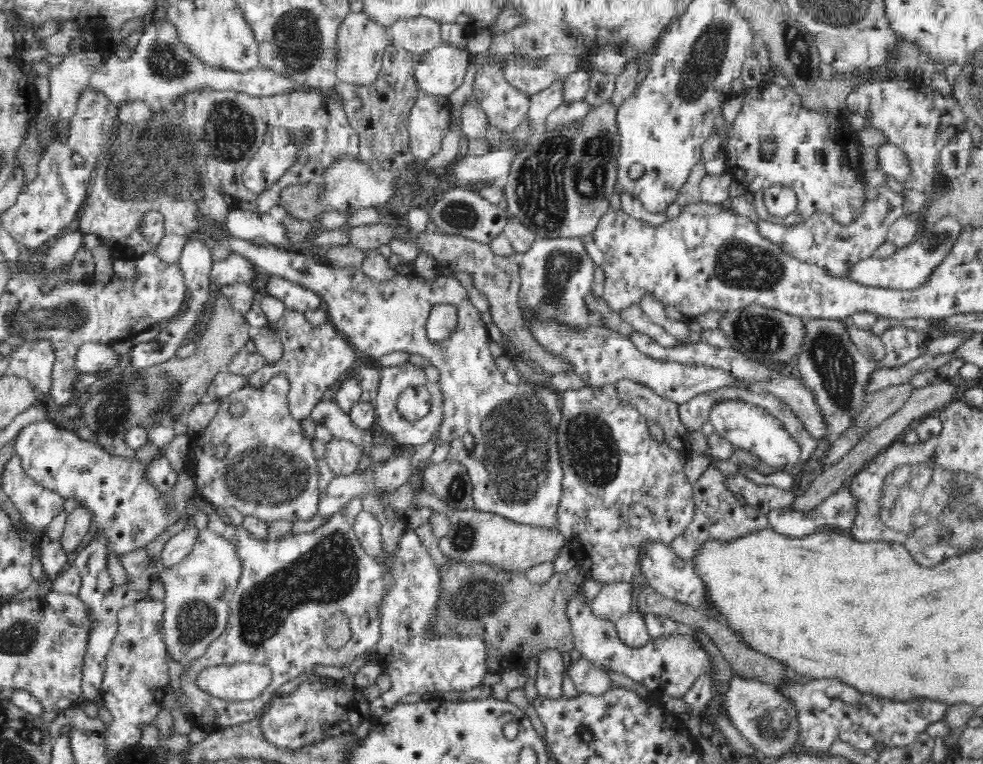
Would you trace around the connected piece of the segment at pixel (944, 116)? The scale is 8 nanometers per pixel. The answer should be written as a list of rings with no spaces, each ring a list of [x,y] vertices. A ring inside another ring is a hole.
[[[893,80],[893,81],[878,81],[867,83],[852,91],[848,98],[846,98],[847,108],[852,108],[854,112],[848,120],[854,129],[866,129],[868,126],[874,126],[882,130],[888,136],[890,142],[898,147],[908,155],[908,160],[913,164],[913,178],[910,182],[904,183],[905,197],[904,206],[906,213],[915,216],[919,213],[923,206],[923,202],[930,198],[929,186],[931,180],[935,177],[933,160],[938,149],[953,135],[960,130],[966,128],[967,116],[960,109],[960,104],[953,98],[944,98],[936,89],[927,85],[916,86],[914,82],[909,80]],[[870,111],[870,121],[867,120],[866,112]]]

